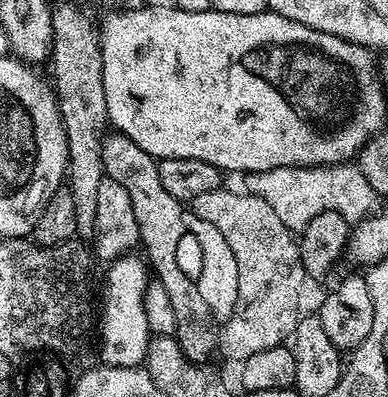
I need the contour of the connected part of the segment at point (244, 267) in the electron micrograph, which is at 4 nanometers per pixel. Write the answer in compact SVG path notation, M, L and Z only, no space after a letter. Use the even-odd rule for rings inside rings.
M222 186L204 192L191 201L191 212L197 220L211 222L219 234L231 246L231 254L235 254L235 266L239 270L239 290L237 301L233 303L228 313L229 321L219 332L219 352L229 360L243 362L251 358L251 354L259 354L259 350L280 348L292 337L299 319L297 307L301 304L301 283L306 283L307 277L301 265L301 250L294 233L290 232L283 222L275 215L275 210L263 202L263 198L251 196L244 190L228 192L228 187Z

